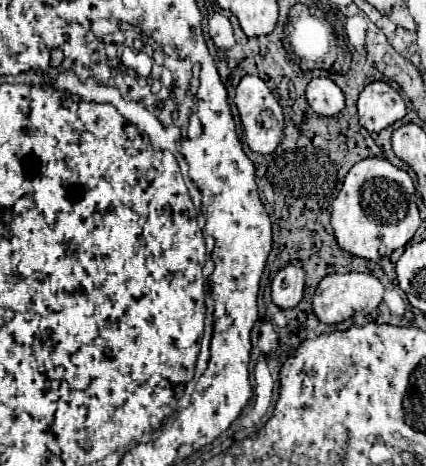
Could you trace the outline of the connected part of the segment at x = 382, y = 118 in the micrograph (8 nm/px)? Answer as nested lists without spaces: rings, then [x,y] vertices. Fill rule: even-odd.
[[[374,81],[364,87],[358,97],[360,125],[368,131],[380,131],[406,115],[404,97],[386,81]],[[372,127],[372,129],[370,129]]]

